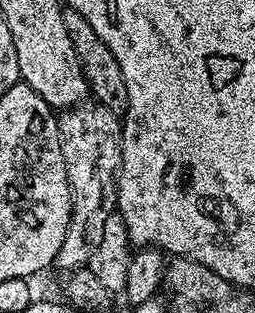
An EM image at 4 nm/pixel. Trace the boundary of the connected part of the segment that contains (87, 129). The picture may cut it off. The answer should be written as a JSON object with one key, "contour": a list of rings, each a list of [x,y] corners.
{"contour":[[[82,103],[66,109],[60,114],[57,126],[61,136],[61,150],[67,167],[69,194],[71,195],[71,219],[69,230],[63,239],[63,247],[59,247],[56,268],[72,271],[88,266],[95,247],[103,240],[103,226],[117,208],[117,170],[121,168],[121,126],[122,118],[106,105]]]}

